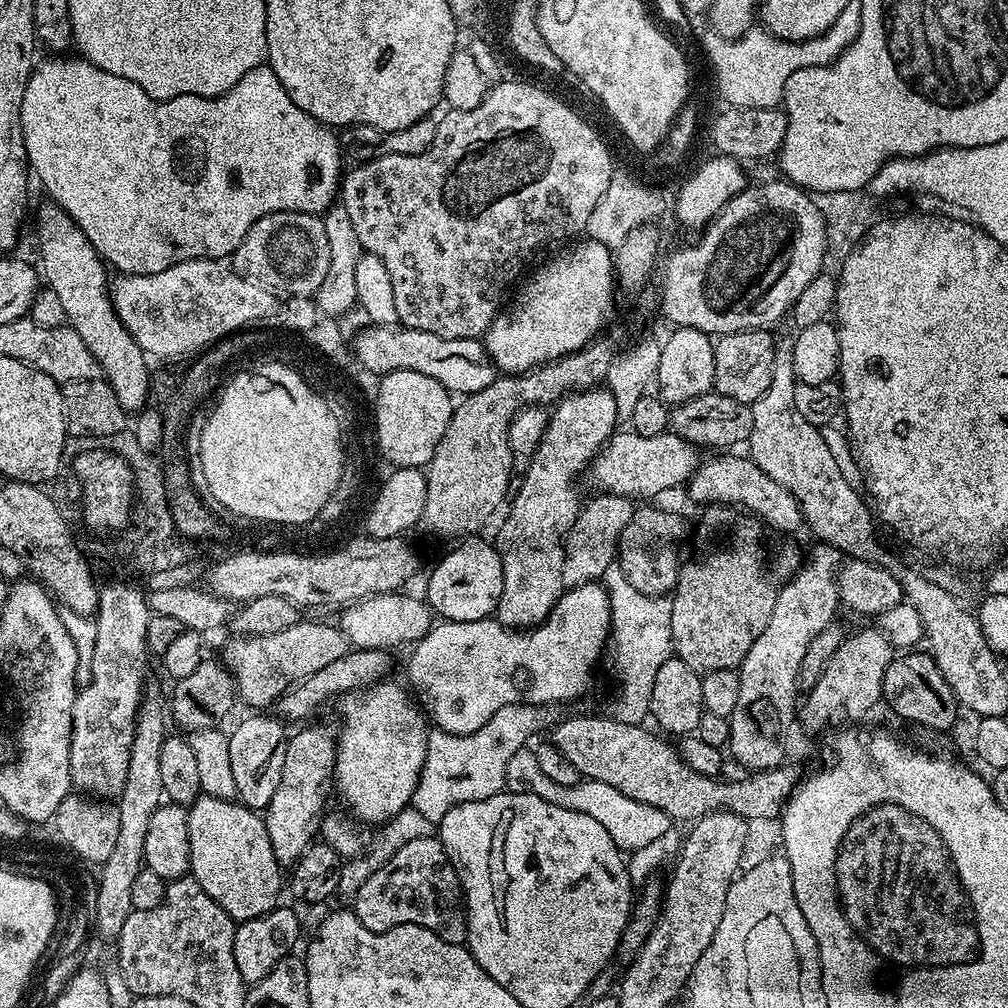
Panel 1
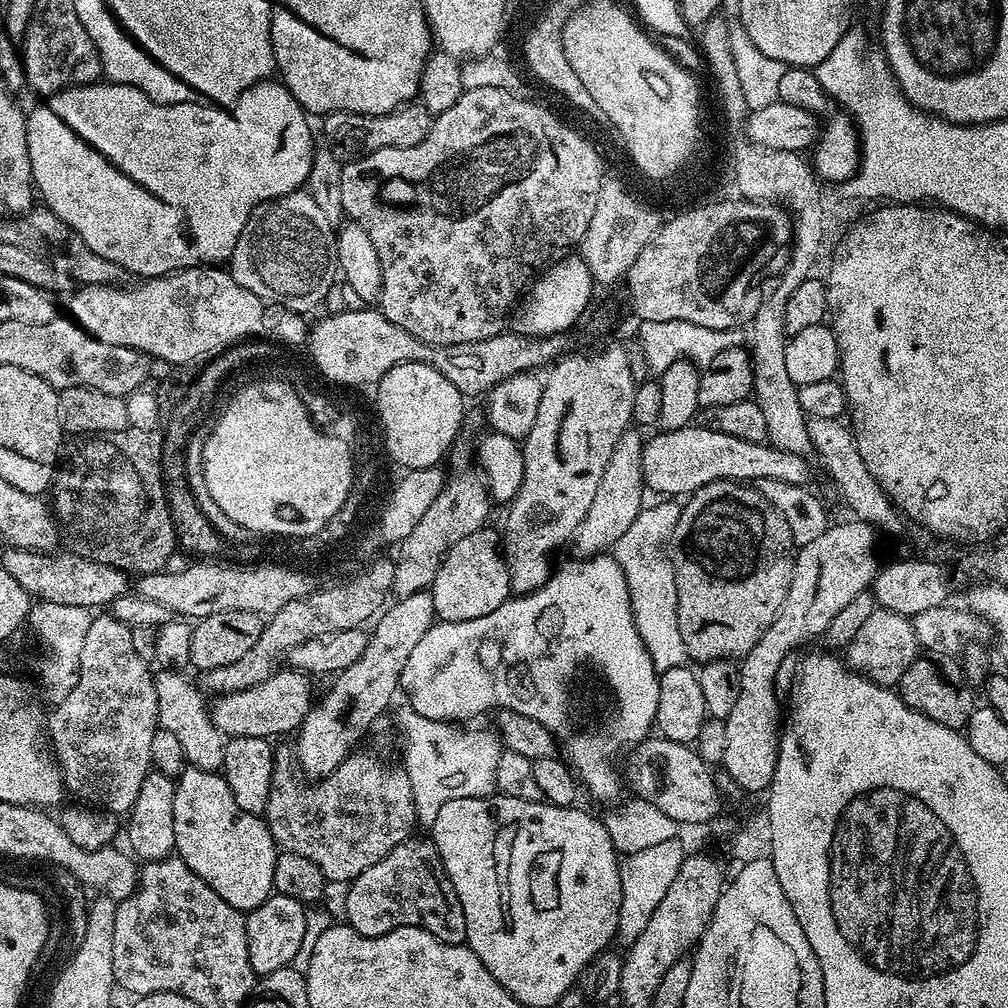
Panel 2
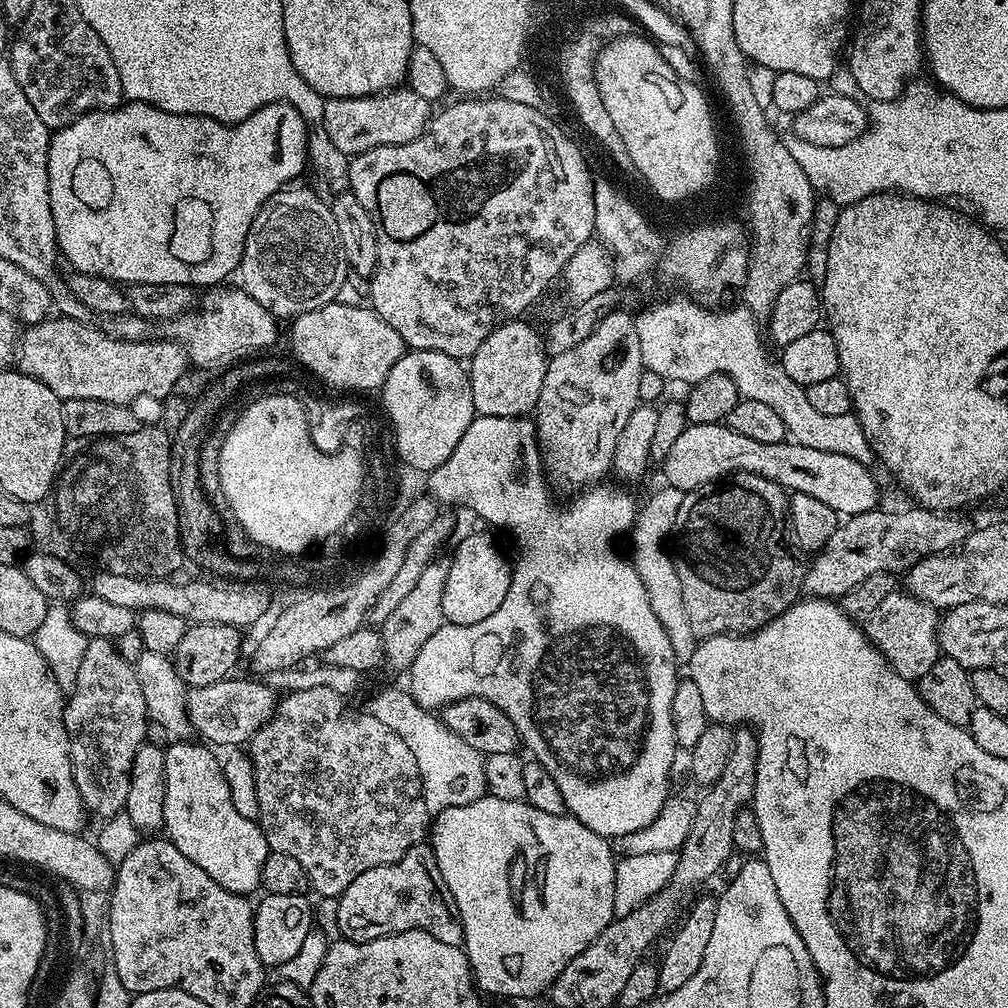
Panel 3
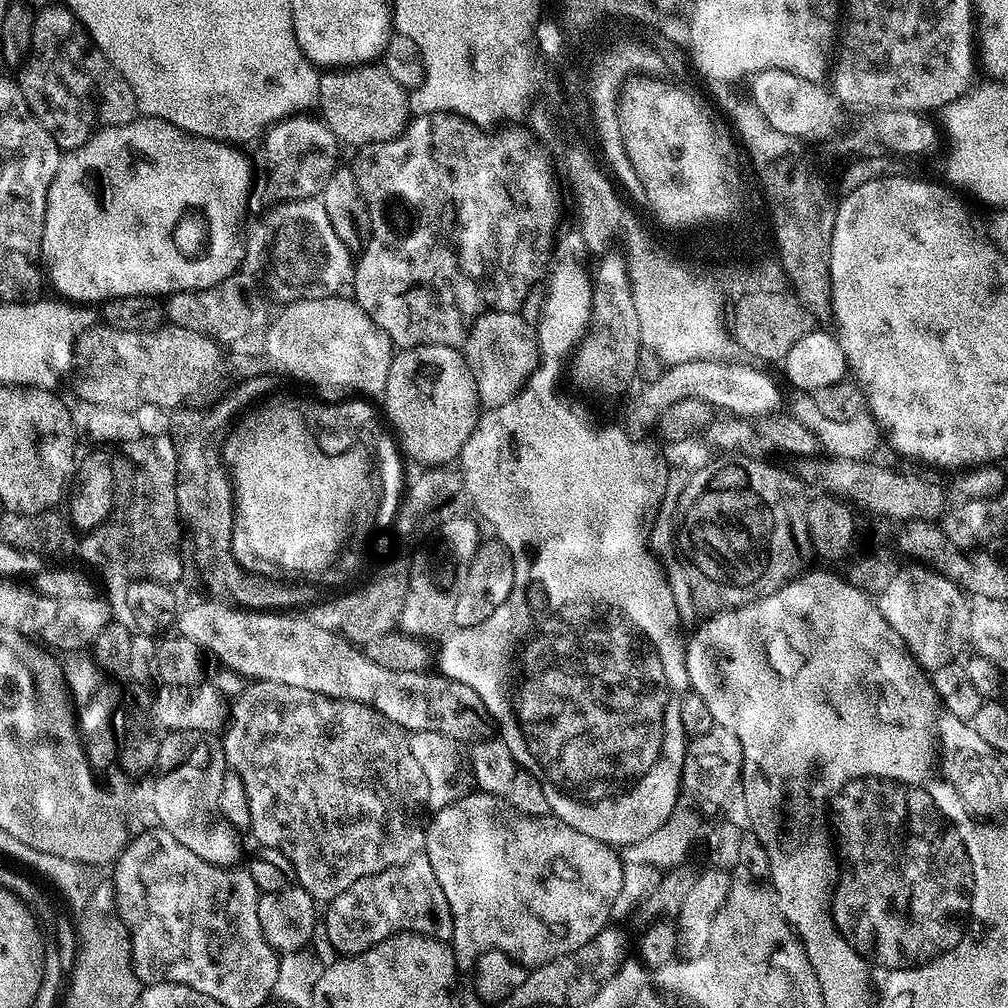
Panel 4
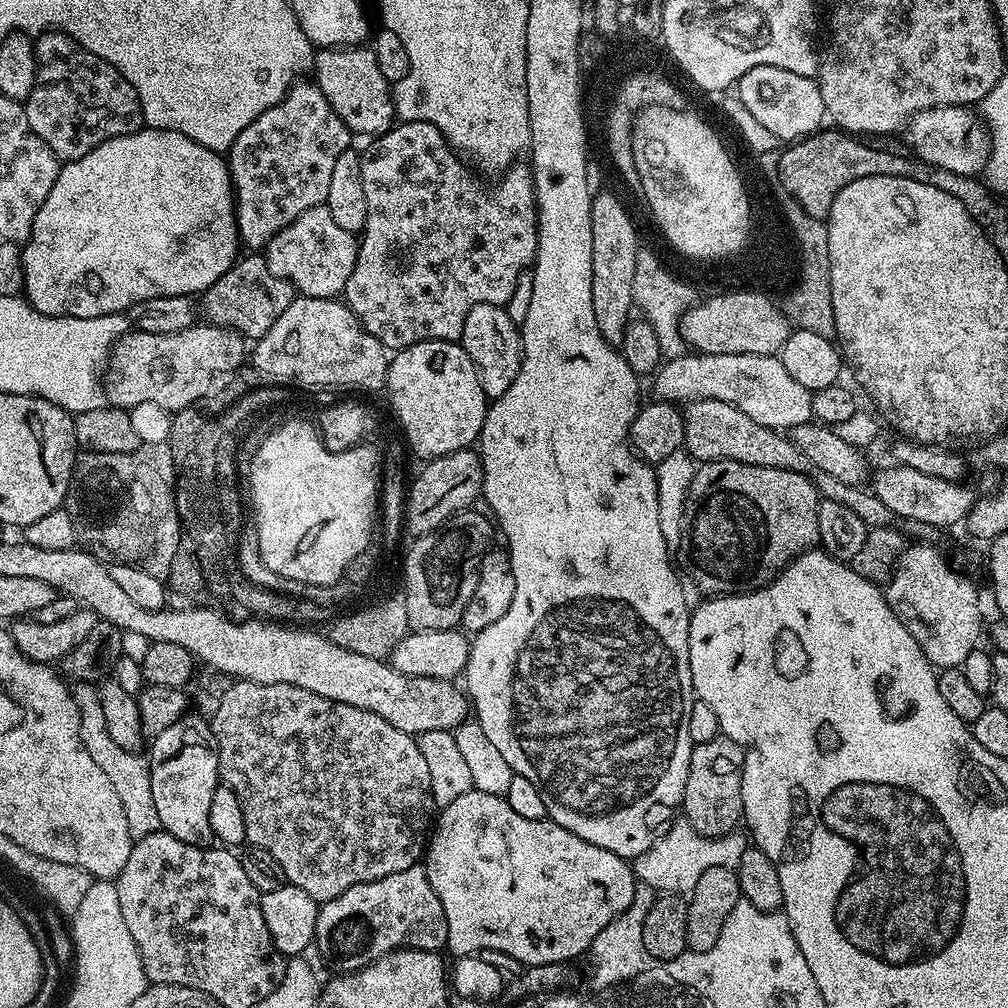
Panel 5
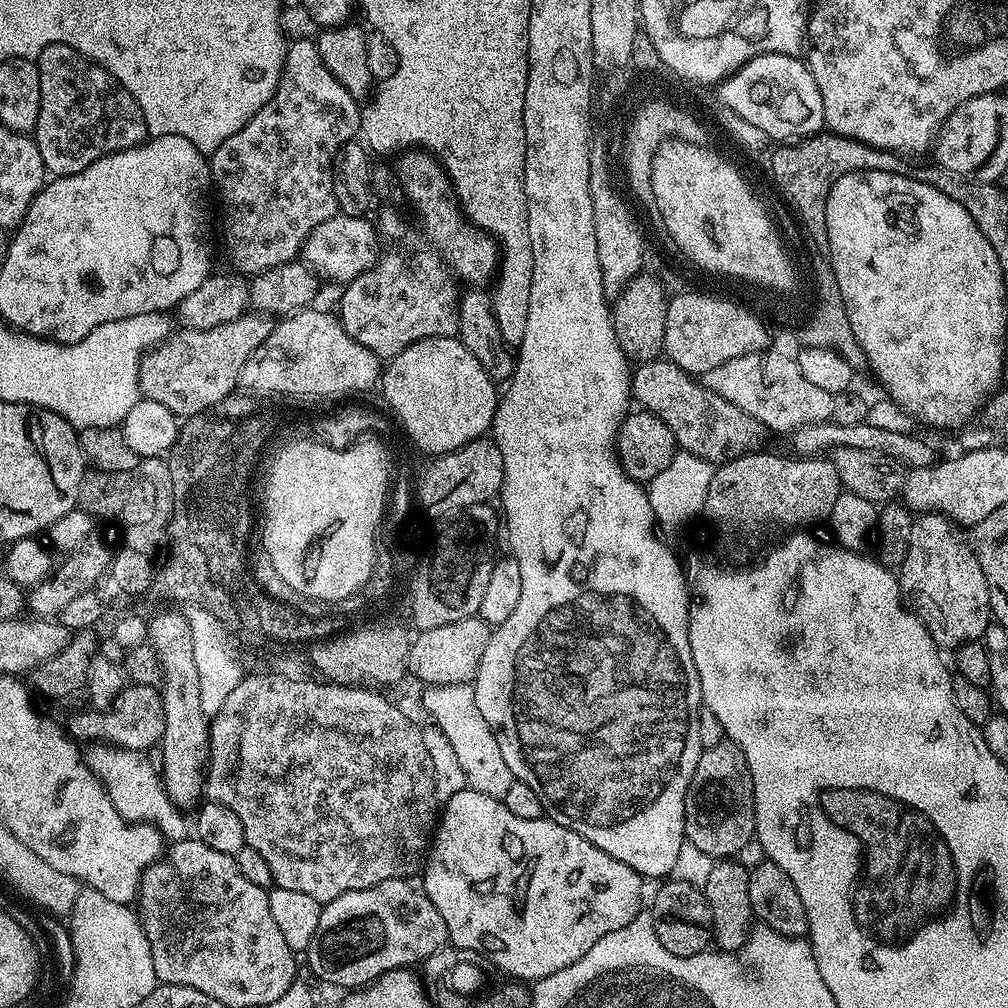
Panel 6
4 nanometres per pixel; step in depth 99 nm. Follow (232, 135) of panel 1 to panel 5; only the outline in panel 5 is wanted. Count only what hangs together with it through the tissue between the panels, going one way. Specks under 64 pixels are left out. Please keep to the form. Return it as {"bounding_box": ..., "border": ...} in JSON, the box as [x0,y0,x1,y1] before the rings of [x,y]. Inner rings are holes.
{"bounding_box":[22,128,238,318],"border":[[[140,128],[118,138],[110,138],[81,160],[67,161],[56,176],[54,186],[50,186],[50,194],[46,194],[46,202],[38,210],[34,218],[32,234],[22,244],[24,257],[23,295],[34,310],[47,316],[73,316],[74,318],[98,318],[115,312],[124,314],[138,302],[146,302],[146,298],[159,296],[191,296],[208,291],[226,270],[230,270],[238,259],[238,237],[236,235],[236,205],[232,190],[232,175],[228,172],[228,161],[221,153],[212,152],[206,146],[194,142],[194,138],[186,138],[186,134],[178,134],[174,130],[161,128]]]}

